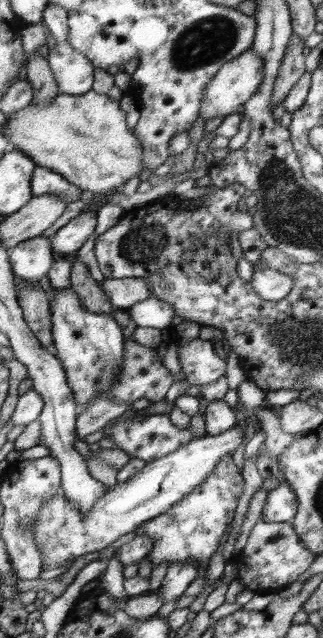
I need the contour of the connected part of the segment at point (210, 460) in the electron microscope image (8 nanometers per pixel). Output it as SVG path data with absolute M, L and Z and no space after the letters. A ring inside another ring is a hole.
M234 427L221 435L207 434L194 438L191 443L180 447L180 450L146 464L135 476L124 482L117 482L114 488L108 488L86 514L80 514L78 505L68 501L63 492L49 497L38 512L32 528L42 564L47 565L46 569L52 569L64 565L68 559L91 551L100 551L122 535L132 533L149 520L168 512L175 503L192 493L214 471L224 456L232 455L234 450L244 443L244 434Z

